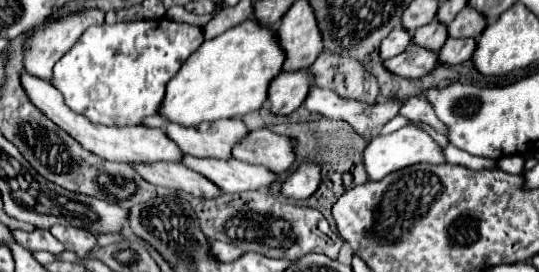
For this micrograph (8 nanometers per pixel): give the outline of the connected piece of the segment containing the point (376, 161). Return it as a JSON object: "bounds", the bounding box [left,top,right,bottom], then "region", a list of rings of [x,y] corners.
{"bounds":[365,126,447,180],"region":[[[403,126],[397,132],[385,134],[385,136],[375,136],[369,146],[365,148],[365,170],[369,180],[381,180],[387,174],[401,170],[405,166],[411,164],[419,164],[419,162],[427,162],[427,164],[443,164],[447,162],[443,148],[421,128],[417,126]]]}

